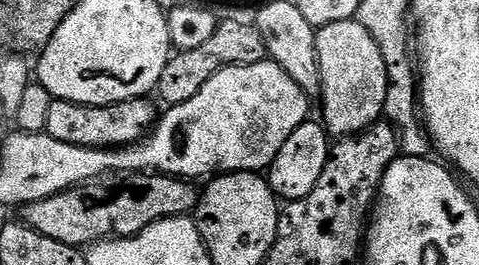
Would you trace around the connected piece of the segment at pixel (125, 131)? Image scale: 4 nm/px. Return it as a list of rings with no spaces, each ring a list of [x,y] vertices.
[[[144,97],[116,102],[110,106],[88,106],[59,98],[51,104],[44,133],[50,134],[55,140],[63,140],[63,144],[100,150],[115,146],[132,146],[148,135],[159,117],[159,110],[156,110],[149,101],[148,97]]]

